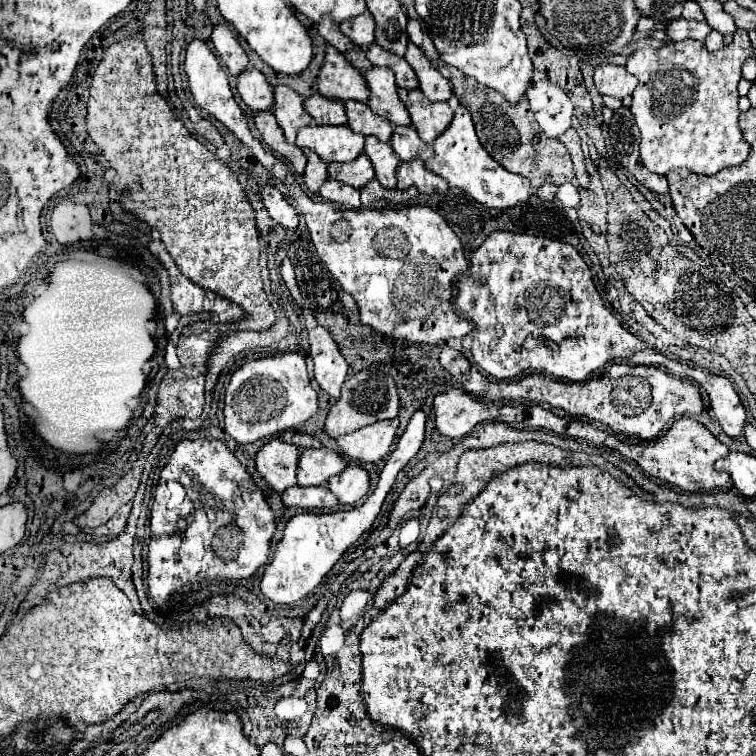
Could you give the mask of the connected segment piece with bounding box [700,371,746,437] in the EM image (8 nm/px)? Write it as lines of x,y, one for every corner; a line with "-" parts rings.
704,371
704,379
700,381
700,387
708,393
710,405
714,409
716,419
722,425
722,431
730,437
738,437
742,433
744,421
746,421
746,409
734,391
732,383
728,377
722,375
712,375

